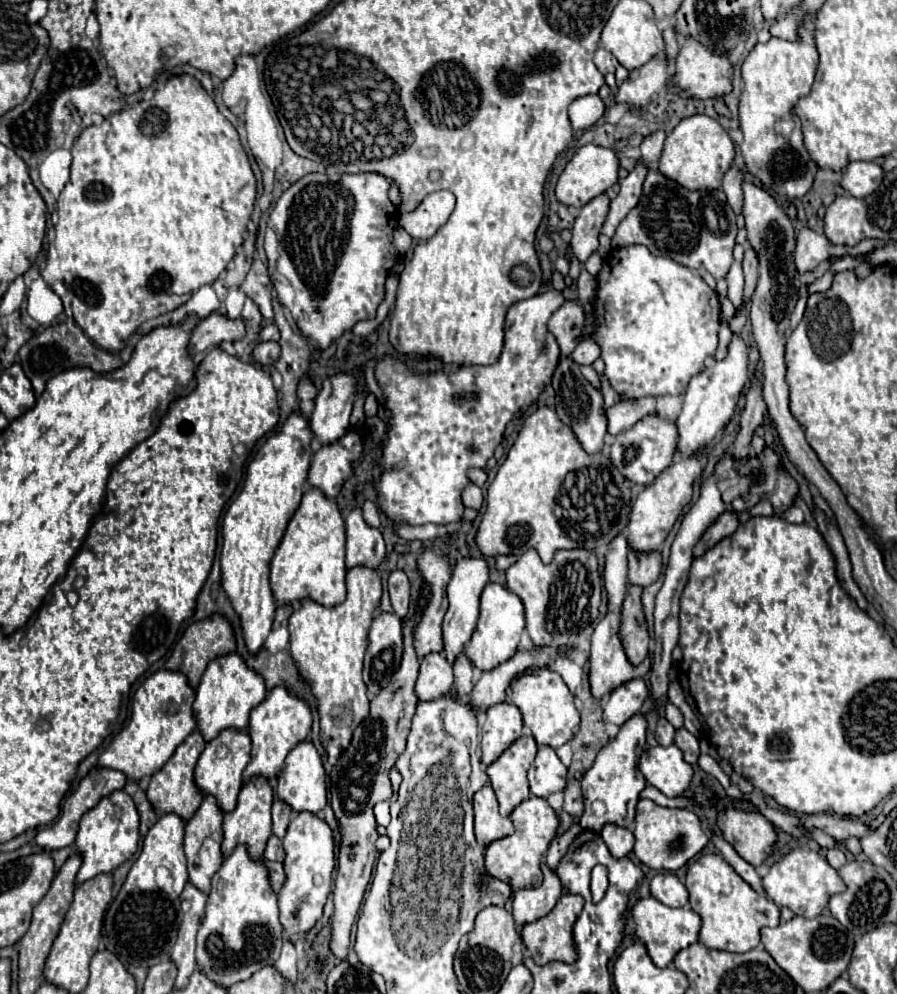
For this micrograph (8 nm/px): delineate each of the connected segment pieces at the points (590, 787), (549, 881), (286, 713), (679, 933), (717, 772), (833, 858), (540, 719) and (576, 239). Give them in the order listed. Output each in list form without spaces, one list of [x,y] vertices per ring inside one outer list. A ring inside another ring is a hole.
[[[643,714],[631,716],[621,728],[619,734],[603,746],[597,754],[595,764],[583,776],[583,798],[585,798],[585,812],[579,820],[581,828],[599,832],[603,824],[611,822],[617,826],[633,828],[635,822],[635,806],[639,802],[639,794],[645,788],[645,778],[637,768],[637,746],[639,736],[645,736],[647,720]]]
[[[543,864],[541,870],[545,876],[541,886],[529,890],[515,890],[513,894],[513,918],[519,926],[525,926],[547,916],[553,910],[559,896],[563,894],[559,876],[551,872],[547,864]]]
[[[273,688],[271,694],[257,708],[251,710],[247,734],[251,738],[251,762],[243,772],[243,782],[249,782],[253,776],[263,776],[267,780],[277,778],[283,770],[285,756],[303,740],[311,730],[311,710],[305,700],[291,696],[285,688]]]
[[[653,896],[643,898],[633,906],[633,920],[637,924],[635,934],[645,942],[653,964],[659,966],[659,968],[667,968],[669,962],[673,962],[673,958],[679,950],[683,950],[683,948],[691,946],[693,942],[697,942],[699,928],[701,928],[701,918],[699,918],[697,912],[693,912],[687,906],[669,908],[669,906],[661,904],[659,900],[655,900]]]
[[[700,754],[697,764],[705,772],[714,776],[724,789],[730,786],[730,778],[722,771],[718,763],[711,756]]]
[[[839,846],[829,848],[829,850],[825,852],[825,858],[827,858],[827,862],[829,862],[835,870],[839,870],[839,868],[847,862],[847,858],[845,858],[845,854],[843,854],[843,850],[841,850]]]
[[[533,668],[527,674],[515,678],[509,690],[509,700],[521,710],[523,724],[531,730],[537,744],[559,748],[573,738],[579,726],[579,712],[573,704],[573,694],[557,672],[547,668]]]
[[[597,196],[591,202],[587,202],[573,224],[573,240],[571,240],[571,252],[573,256],[585,264],[585,260],[597,250],[599,246],[599,230],[607,218],[609,210],[609,196]]]

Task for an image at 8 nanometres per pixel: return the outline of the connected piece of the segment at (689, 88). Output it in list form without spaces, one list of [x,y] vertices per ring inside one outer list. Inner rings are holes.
[[[687,38],[683,48],[677,54],[677,60],[675,60],[673,82],[681,88],[681,94],[689,96],[689,98],[707,100],[707,98],[729,94],[731,92],[731,64],[729,64],[729,58],[725,54],[717,56],[711,50],[707,50],[703,44],[699,44],[697,40]]]

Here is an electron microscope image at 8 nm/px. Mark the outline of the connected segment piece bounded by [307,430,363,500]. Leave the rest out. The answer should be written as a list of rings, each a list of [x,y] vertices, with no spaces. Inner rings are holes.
[[[349,430],[335,446],[323,446],[315,452],[307,482],[313,488],[319,488],[325,498],[333,500],[343,484],[353,476],[351,462],[357,460],[363,452],[363,436],[357,430]]]

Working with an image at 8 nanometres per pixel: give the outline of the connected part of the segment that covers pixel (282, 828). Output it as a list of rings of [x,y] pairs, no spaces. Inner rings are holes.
[[[281,800],[273,802],[273,810],[271,810],[271,818],[273,818],[273,834],[277,838],[283,838],[289,826],[289,818],[291,818],[291,808],[287,804],[283,804]]]

